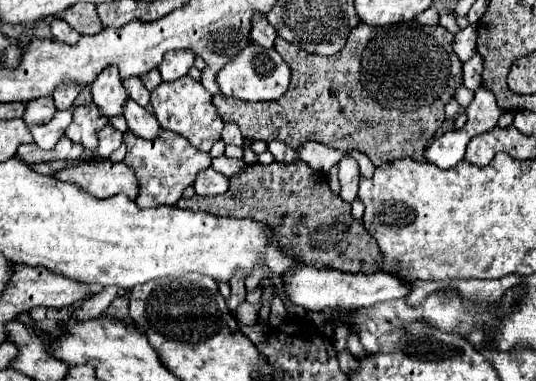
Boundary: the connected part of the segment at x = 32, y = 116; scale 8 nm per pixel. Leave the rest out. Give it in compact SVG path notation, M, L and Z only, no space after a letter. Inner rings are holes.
M40 97L40 99L32 99L26 103L26 111L24 111L24 123L28 127L32 125L42 125L48 123L48 119L54 115L56 107L52 103L52 97Z

